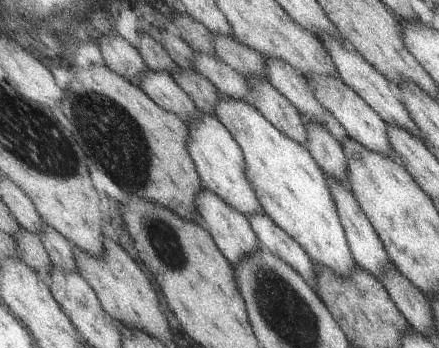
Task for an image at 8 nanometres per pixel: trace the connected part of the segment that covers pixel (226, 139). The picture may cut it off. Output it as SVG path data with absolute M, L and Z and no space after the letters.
M197 111L188 127L187 149L198 173L203 188L217 194L237 211L247 217L256 214L260 201L245 175L245 159L239 145L227 132L227 129L211 114Z

